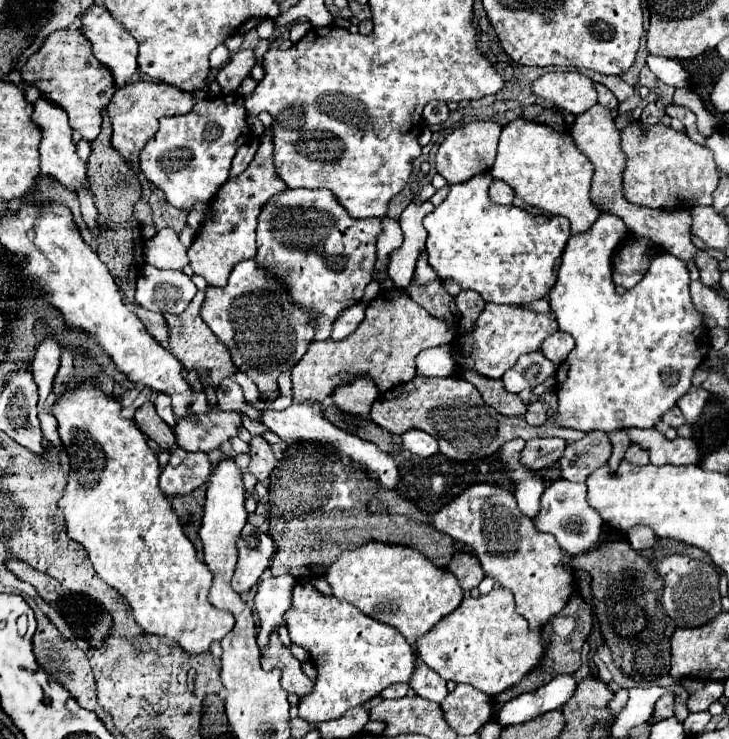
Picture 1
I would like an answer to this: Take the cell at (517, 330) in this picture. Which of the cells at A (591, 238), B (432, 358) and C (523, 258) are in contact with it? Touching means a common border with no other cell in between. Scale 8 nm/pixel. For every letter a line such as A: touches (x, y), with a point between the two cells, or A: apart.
A: touches (555, 320)
B: touches (453, 357)
C: touches (503, 303)

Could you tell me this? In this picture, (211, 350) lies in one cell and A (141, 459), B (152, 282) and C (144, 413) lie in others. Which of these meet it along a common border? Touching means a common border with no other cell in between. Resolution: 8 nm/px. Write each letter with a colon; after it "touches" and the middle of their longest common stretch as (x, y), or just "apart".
A: apart
B: touches (185, 309)
C: apart

